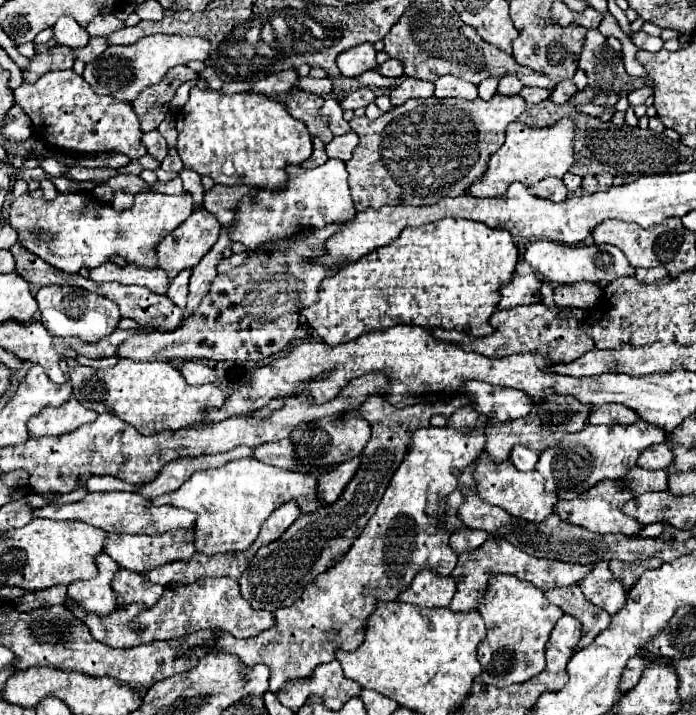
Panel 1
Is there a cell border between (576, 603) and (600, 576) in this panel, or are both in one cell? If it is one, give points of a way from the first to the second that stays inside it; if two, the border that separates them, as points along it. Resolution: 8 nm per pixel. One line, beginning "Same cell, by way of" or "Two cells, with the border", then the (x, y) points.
Two cells, with the border (582, 590), (584, 596), (590, 602), (592, 602), (592, 604), (595, 604), (597, 607), (603, 608), (606, 612), (608, 612), (608, 614), (611, 615)

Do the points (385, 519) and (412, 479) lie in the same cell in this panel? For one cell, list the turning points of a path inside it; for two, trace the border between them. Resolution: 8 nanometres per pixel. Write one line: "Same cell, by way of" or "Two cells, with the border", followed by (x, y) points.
Same cell, by way of (399, 497)

